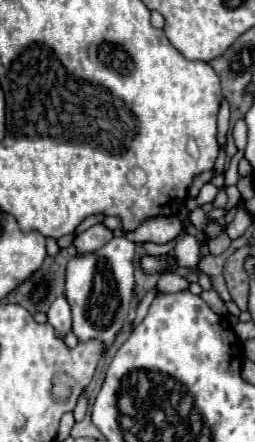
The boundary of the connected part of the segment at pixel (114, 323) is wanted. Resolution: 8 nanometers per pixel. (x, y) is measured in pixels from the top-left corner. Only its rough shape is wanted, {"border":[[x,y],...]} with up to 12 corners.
{"border":[[136,242],[66,266],[78,340],[110,346],[134,290]]}

